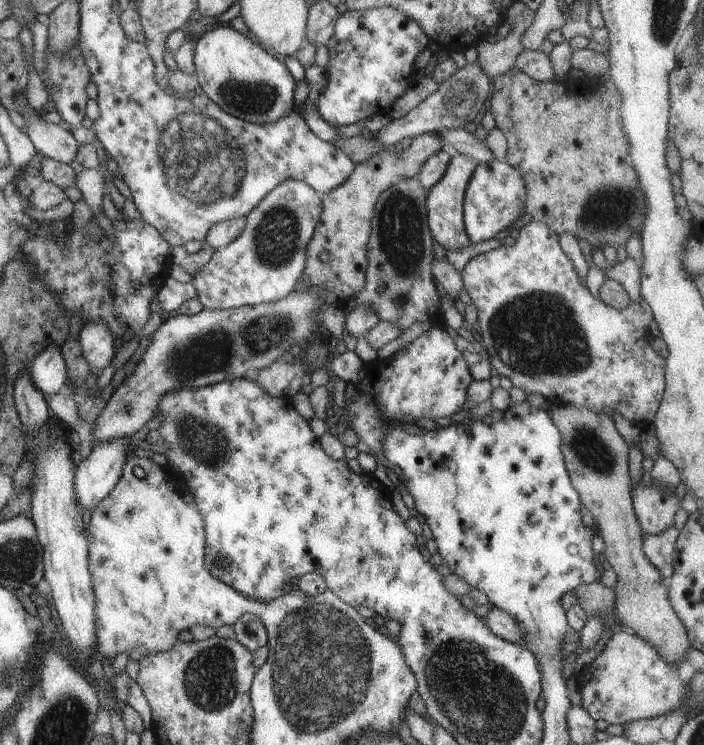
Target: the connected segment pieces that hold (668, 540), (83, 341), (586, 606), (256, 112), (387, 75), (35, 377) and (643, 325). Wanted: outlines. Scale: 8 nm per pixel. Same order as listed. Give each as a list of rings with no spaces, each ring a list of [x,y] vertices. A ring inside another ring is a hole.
[[[672,524],[661,533],[643,534],[644,554],[666,579],[673,575],[675,544],[680,531]]]
[[[88,321],[83,324],[81,331],[79,332],[80,346],[82,347],[84,356],[89,362],[90,371],[94,371],[97,376],[99,372],[115,357],[117,350],[115,336],[112,331],[105,325],[104,321],[94,322]]]
[[[600,581],[577,586],[574,591],[579,600],[578,604],[588,615],[596,615],[608,610],[612,613],[615,610],[615,591],[606,588]]]
[[[219,25],[203,34],[195,44],[195,67],[201,90],[236,118],[265,125],[296,110],[297,82],[289,68],[254,38],[231,25]]]
[[[383,6],[368,10],[346,11],[335,22],[335,31],[328,42],[330,60],[325,68],[327,84],[315,106],[321,117],[330,125],[340,126],[354,122],[362,124],[377,114],[387,113],[393,102],[408,90],[414,78],[415,58],[431,42],[424,31],[397,8]]]
[[[50,345],[38,353],[29,368],[32,380],[45,396],[67,390],[68,373],[61,347]]]
[[[532,221],[525,225],[519,232],[519,235],[506,245],[474,256],[461,271],[463,287],[470,293],[471,302],[477,310],[478,320],[476,326],[481,334],[481,343],[488,353],[491,365],[494,366],[494,370],[499,372],[501,376],[510,378],[513,386],[521,388],[527,394],[538,392],[538,394],[544,395],[546,399],[554,396],[554,402],[556,404],[560,402],[560,405],[566,404],[589,408],[597,413],[606,413],[612,418],[616,412],[616,414],[620,414],[620,416],[623,416],[633,424],[641,420],[650,420],[652,422],[662,400],[663,392],[665,391],[665,358],[660,357],[653,349],[651,339],[647,339],[646,341],[644,339],[645,332],[647,330],[649,331],[648,325],[655,318],[650,305],[641,296],[640,300],[631,300],[624,308],[618,310],[613,306],[608,306],[599,298],[597,299],[588,290],[585,282],[579,277],[572,259],[564,254],[559,243],[559,237],[543,222]]]

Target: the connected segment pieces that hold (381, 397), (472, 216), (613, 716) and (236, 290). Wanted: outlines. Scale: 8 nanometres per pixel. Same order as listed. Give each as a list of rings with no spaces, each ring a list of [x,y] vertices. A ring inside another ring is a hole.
[[[432,325],[425,328],[425,332],[419,338],[407,343],[390,358],[377,358],[372,362],[366,362],[364,378],[358,384],[360,397],[354,401],[354,404],[347,401],[345,408],[351,428],[356,431],[359,438],[357,449],[359,452],[381,454],[383,453],[383,438],[392,425],[403,429],[403,424],[415,424],[418,418],[431,418],[434,421],[440,417],[451,417],[452,414],[462,410],[467,400],[468,386],[473,380],[468,363],[457,349],[455,340],[448,335],[446,330]]]
[[[494,158],[490,162],[478,163],[468,181],[463,200],[463,219],[466,234],[472,243],[494,238],[498,232],[510,228],[523,214],[527,198],[524,177],[520,170],[507,160]]]
[[[625,629],[614,633],[604,650],[575,677],[580,685],[581,706],[595,721],[602,718],[610,725],[666,714],[683,703],[687,689],[678,669],[669,665],[649,642]]]
[[[287,180],[271,190],[246,216],[247,223],[240,234],[224,248],[214,251],[212,258],[194,276],[198,300],[204,309],[230,310],[246,305],[271,303],[287,297],[303,271],[307,257],[306,245],[316,232],[323,209],[321,196],[305,182]]]

